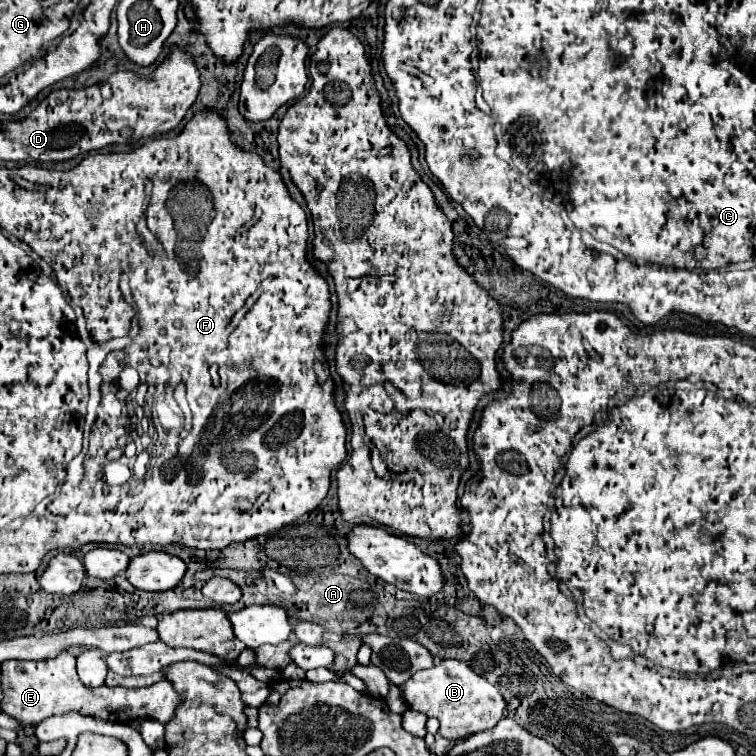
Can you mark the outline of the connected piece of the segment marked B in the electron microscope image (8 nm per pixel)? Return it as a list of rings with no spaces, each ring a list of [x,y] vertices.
[[[443,659],[435,663],[433,669],[417,671],[405,685],[401,685],[401,693],[411,709],[439,719],[439,733],[449,741],[459,741],[473,733],[493,729],[507,707],[497,687],[459,659]]]

